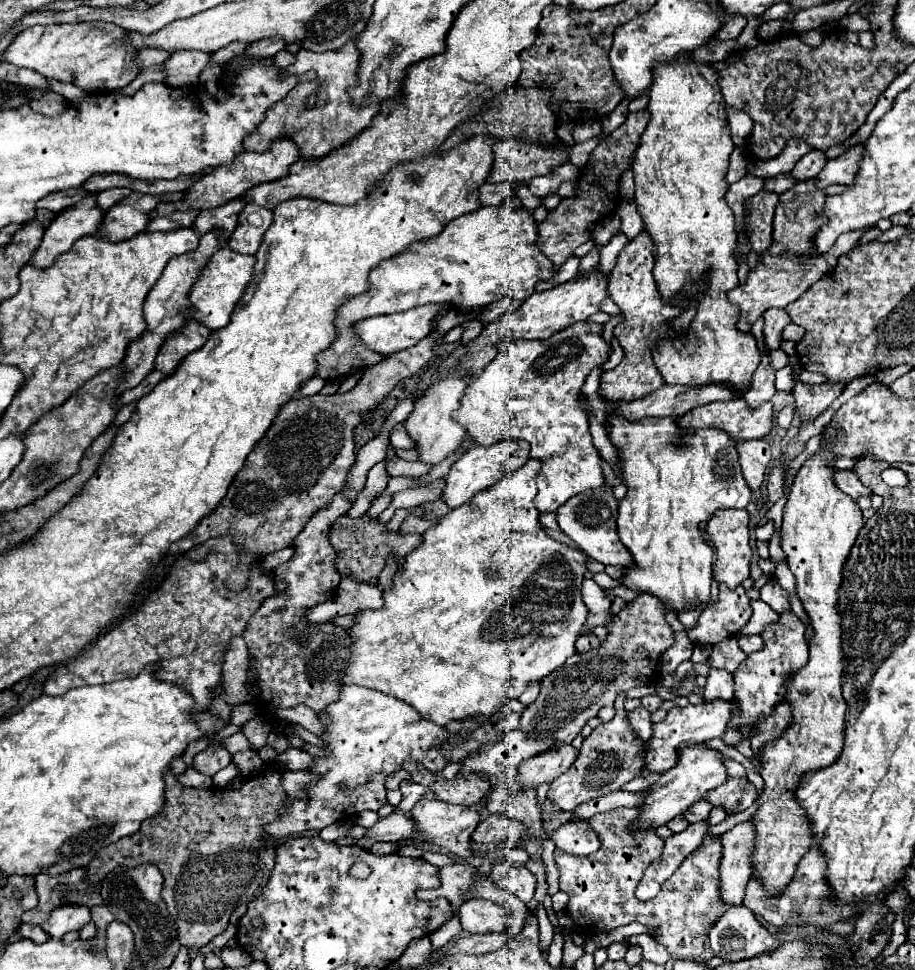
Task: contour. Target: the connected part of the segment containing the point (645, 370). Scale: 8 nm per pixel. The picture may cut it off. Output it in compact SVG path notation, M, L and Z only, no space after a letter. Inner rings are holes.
M642 230L620 254L618 254L618 262L610 274L610 282L608 282L608 292L610 298L620 306L622 314L624 314L624 324L620 330L614 330L614 336L618 338L620 346L624 348L626 356L622 360L622 364L618 364L614 370L608 370L600 376L600 394L606 400L620 400L622 404L632 402L640 396L646 396L654 390L658 390L664 380L658 374L654 362L652 362L652 348L660 342L660 340L672 340L668 336L668 322L678 318L684 306L684 294L676 294L672 298L672 302L664 302L660 300L660 292L656 288L656 280L652 276L652 268L654 268L654 240L652 236Z

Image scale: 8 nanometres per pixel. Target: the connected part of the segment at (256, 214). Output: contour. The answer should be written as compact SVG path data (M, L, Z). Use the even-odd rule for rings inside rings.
M248 202L238 216L238 226L230 236L228 246L240 254L256 254L264 240L264 232L272 224L272 212L254 202Z

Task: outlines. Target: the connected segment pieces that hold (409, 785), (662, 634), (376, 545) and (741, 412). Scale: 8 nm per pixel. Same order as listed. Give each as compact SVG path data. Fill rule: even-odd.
M404 780L400 784L400 792L402 792L402 802L400 802L398 808L404 810L404 812L410 812L414 808L414 804L430 792L430 788L428 786L420 786L420 784L412 782L412 780Z
M640 594L622 612L612 618L608 626L608 640L598 650L574 654L562 668L542 680L540 696L526 706L516 730L502 734L494 744L480 748L462 762L462 774L482 772L490 780L494 776L518 774L518 764L538 752L552 748L554 742L572 742L584 728L586 720L598 716L600 708L614 704L620 692L638 686L654 686L660 680L660 658L674 646L674 632L664 620L664 604L650 594Z
M342 514L330 526L328 540L336 550L336 570L340 572L342 578L352 578L356 582L376 584L390 554L394 556L398 568L402 568L406 556L420 544L422 534L406 534L402 530L390 532L388 522L380 522L378 518L372 518L368 514L364 514L360 518L350 518L348 514Z
M744 398L730 402L712 402L702 408L690 410L678 420L678 424L692 428L720 426L722 430L730 432L734 440L764 438L772 432L774 426L772 402L762 402L758 408L750 408Z

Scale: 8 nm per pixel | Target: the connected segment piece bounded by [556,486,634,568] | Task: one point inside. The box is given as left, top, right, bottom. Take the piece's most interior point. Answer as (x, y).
(589, 519)

